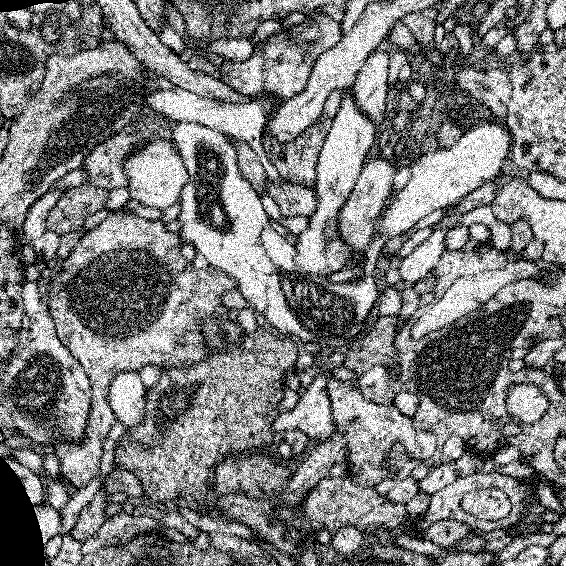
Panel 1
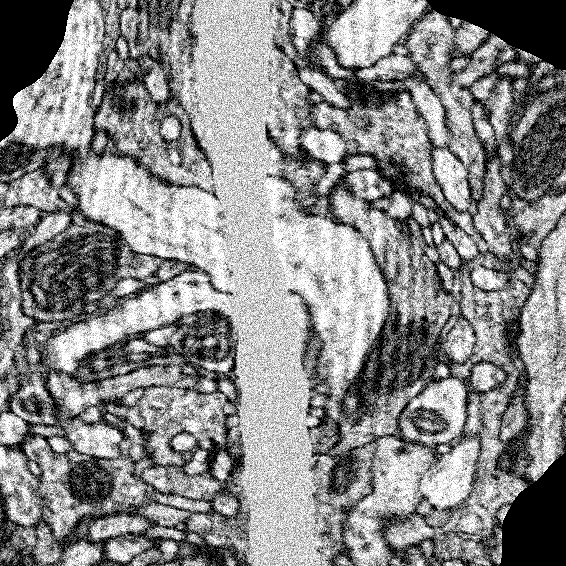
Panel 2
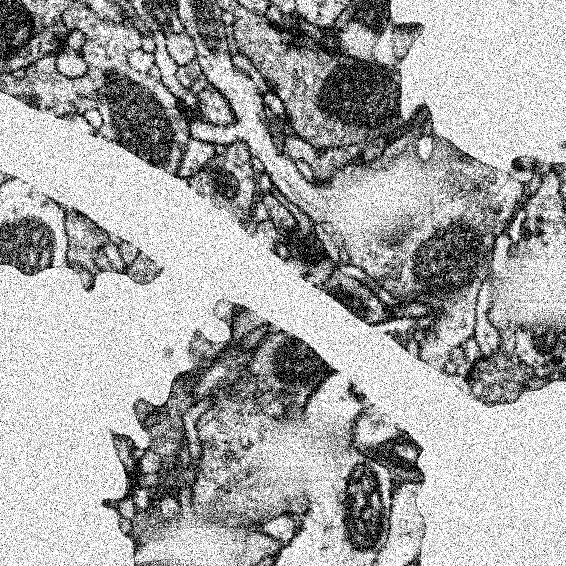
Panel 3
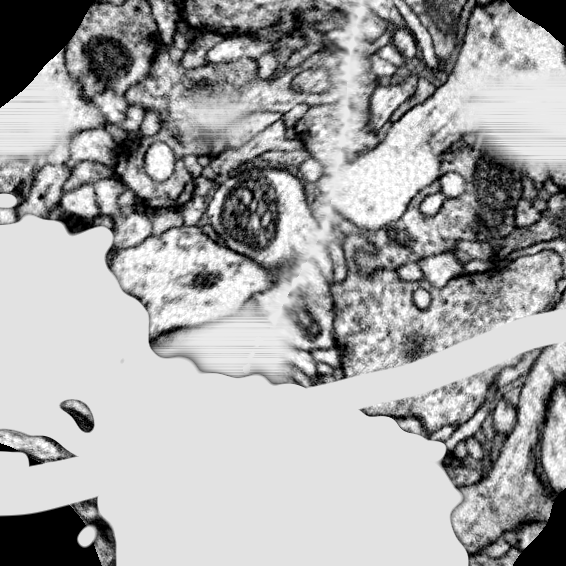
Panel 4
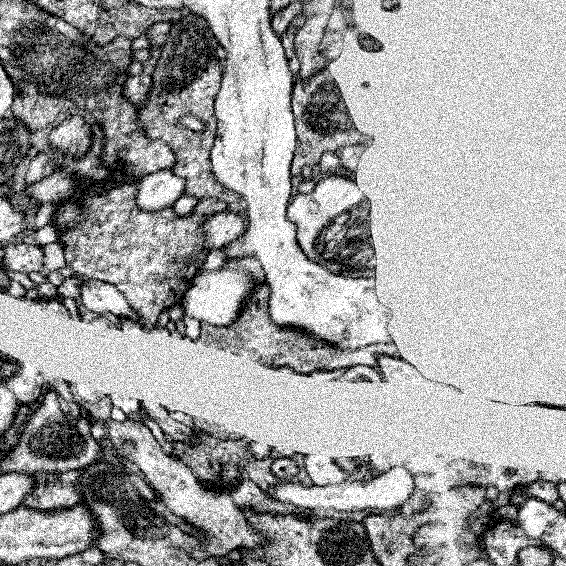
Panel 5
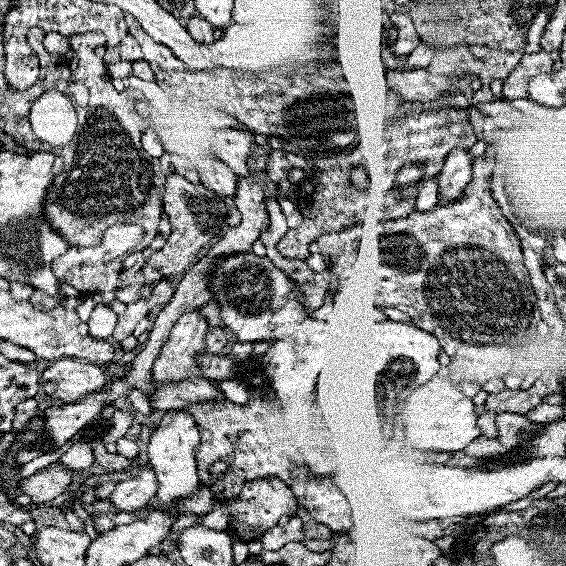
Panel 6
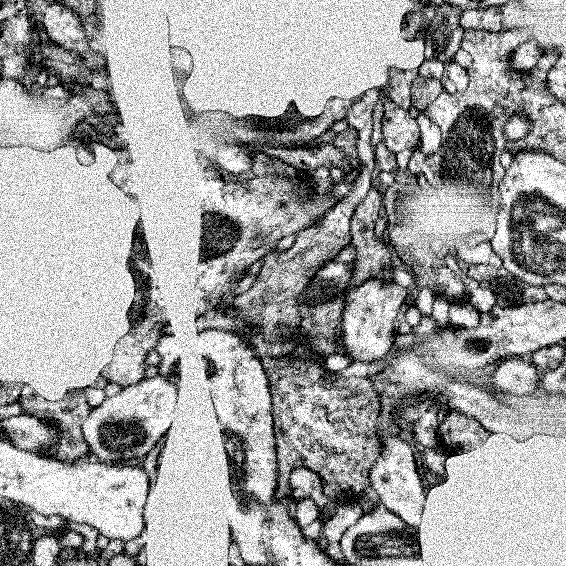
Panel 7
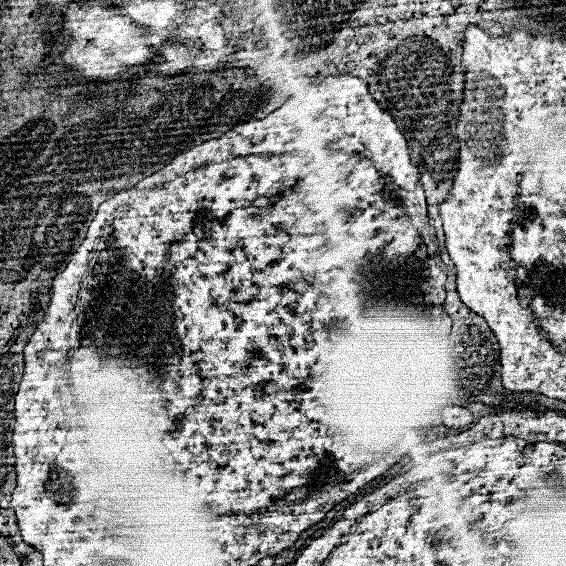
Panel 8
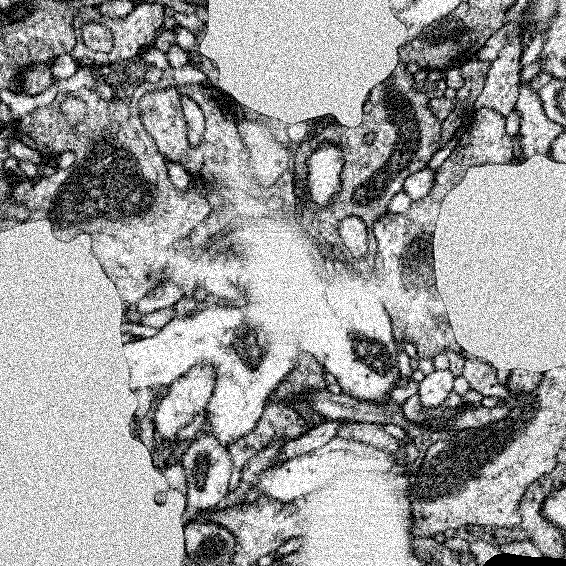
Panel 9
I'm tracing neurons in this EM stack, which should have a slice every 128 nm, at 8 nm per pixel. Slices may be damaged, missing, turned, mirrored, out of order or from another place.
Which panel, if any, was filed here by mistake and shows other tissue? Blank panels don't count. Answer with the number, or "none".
8

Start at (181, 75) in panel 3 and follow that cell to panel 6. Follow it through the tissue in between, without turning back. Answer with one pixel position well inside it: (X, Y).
(153, 93)

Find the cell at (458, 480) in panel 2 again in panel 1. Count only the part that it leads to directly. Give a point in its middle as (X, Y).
(243, 121)

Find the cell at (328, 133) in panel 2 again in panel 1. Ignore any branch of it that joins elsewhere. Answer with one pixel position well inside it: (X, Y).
(126, 399)

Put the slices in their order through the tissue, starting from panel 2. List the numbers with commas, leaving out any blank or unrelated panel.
2, 5, 4, 9, 1, 6, 7, 3

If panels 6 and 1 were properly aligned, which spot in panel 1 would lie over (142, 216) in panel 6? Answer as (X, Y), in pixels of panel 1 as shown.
(424, 335)

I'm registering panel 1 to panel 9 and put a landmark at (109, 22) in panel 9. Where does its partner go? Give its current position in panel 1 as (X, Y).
(467, 512)

